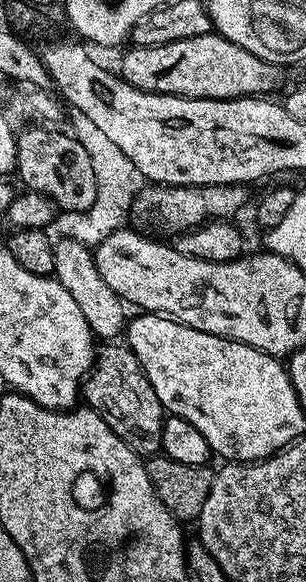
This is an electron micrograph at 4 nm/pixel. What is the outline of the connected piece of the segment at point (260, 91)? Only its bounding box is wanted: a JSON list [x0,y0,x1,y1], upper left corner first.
[120,31,283,100]

